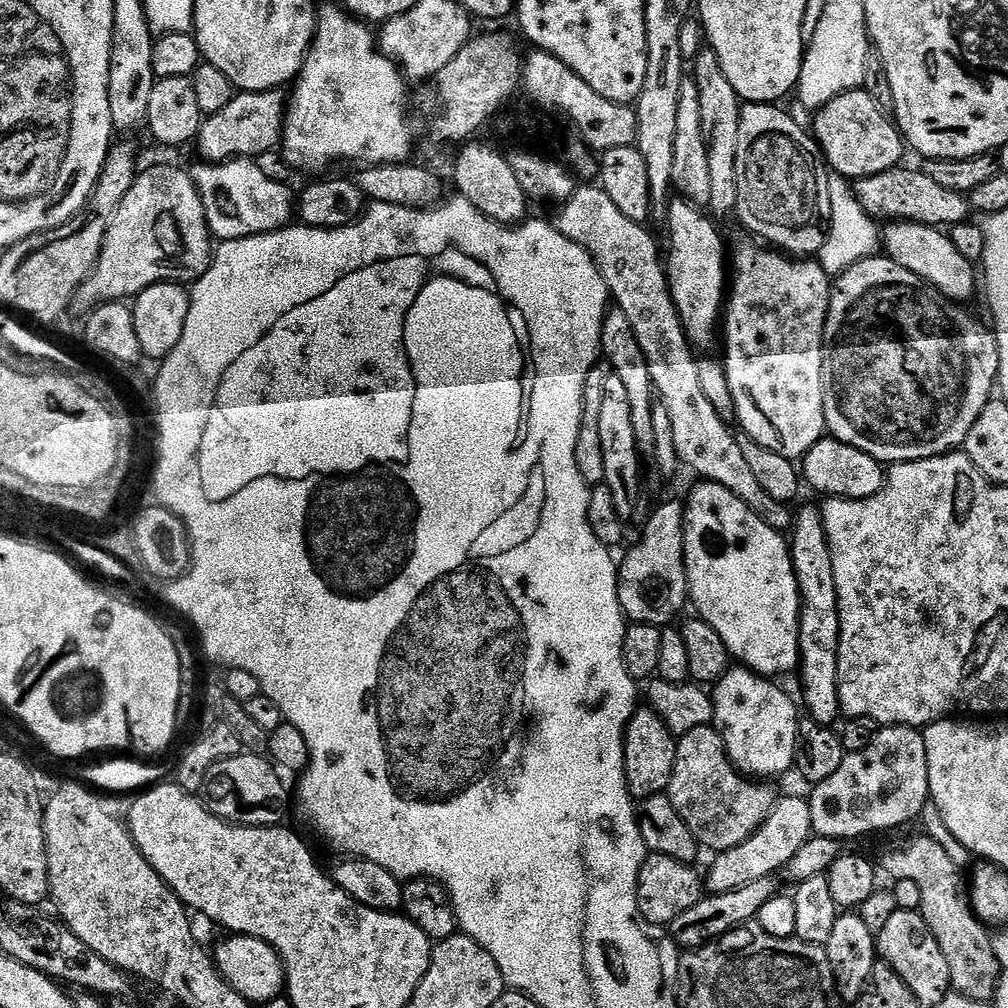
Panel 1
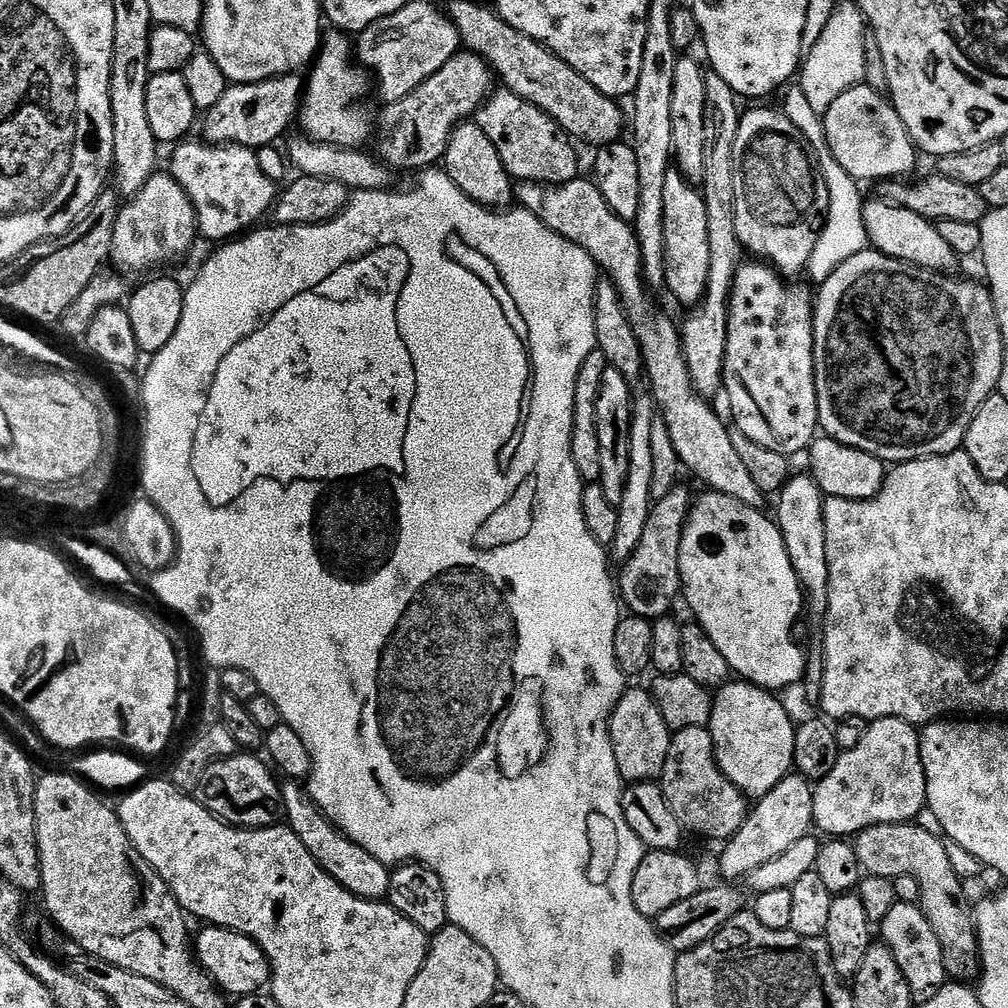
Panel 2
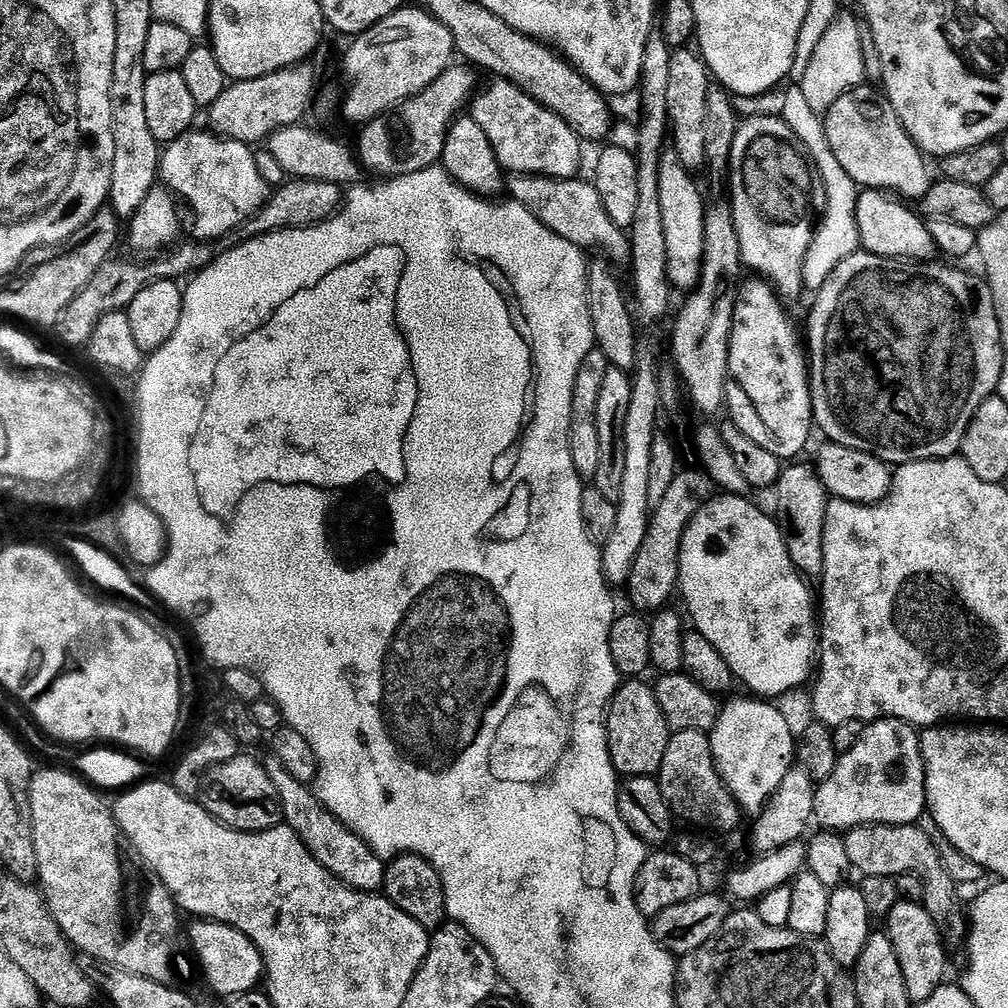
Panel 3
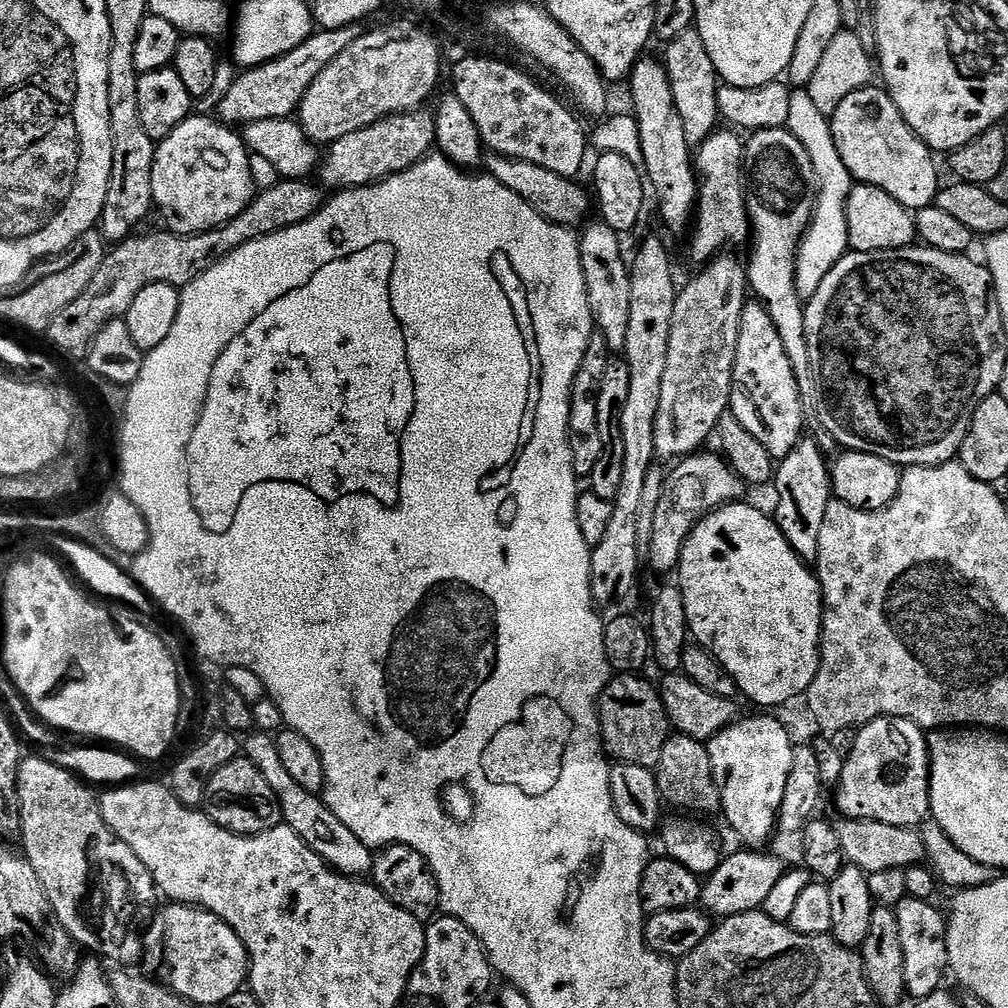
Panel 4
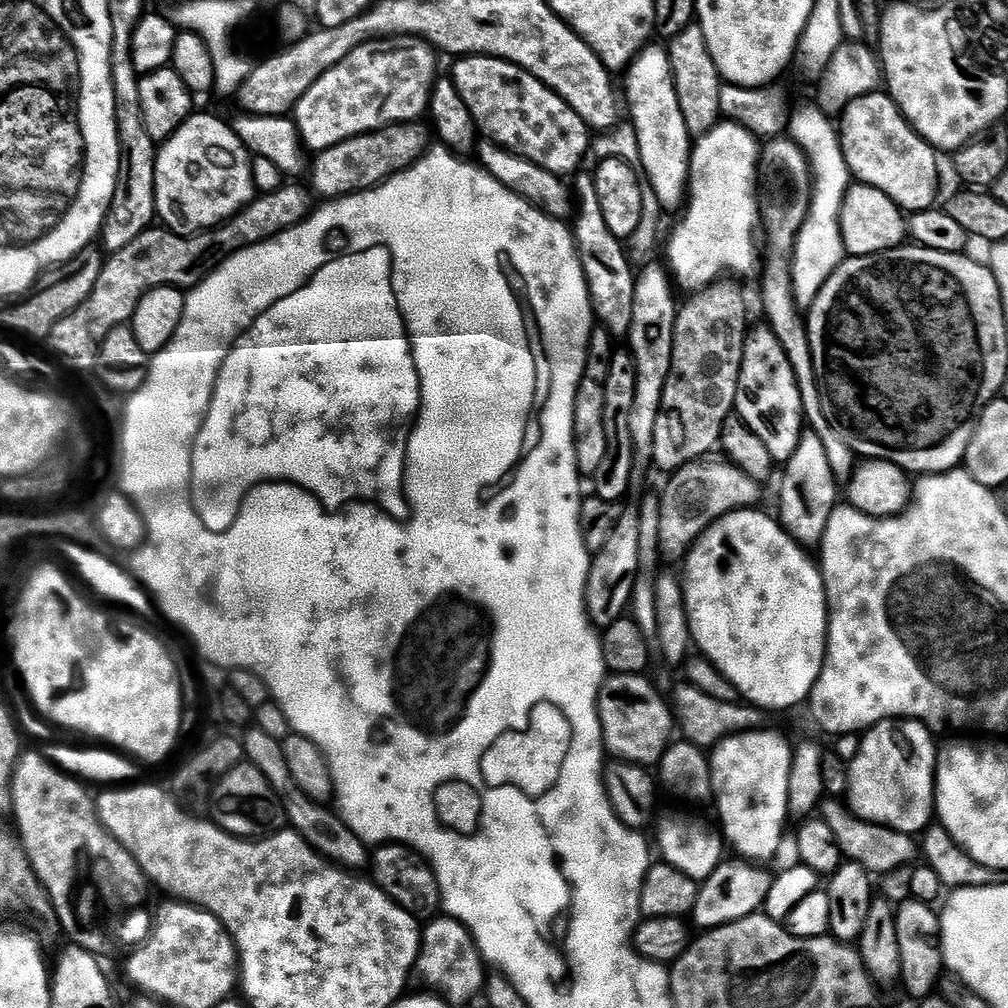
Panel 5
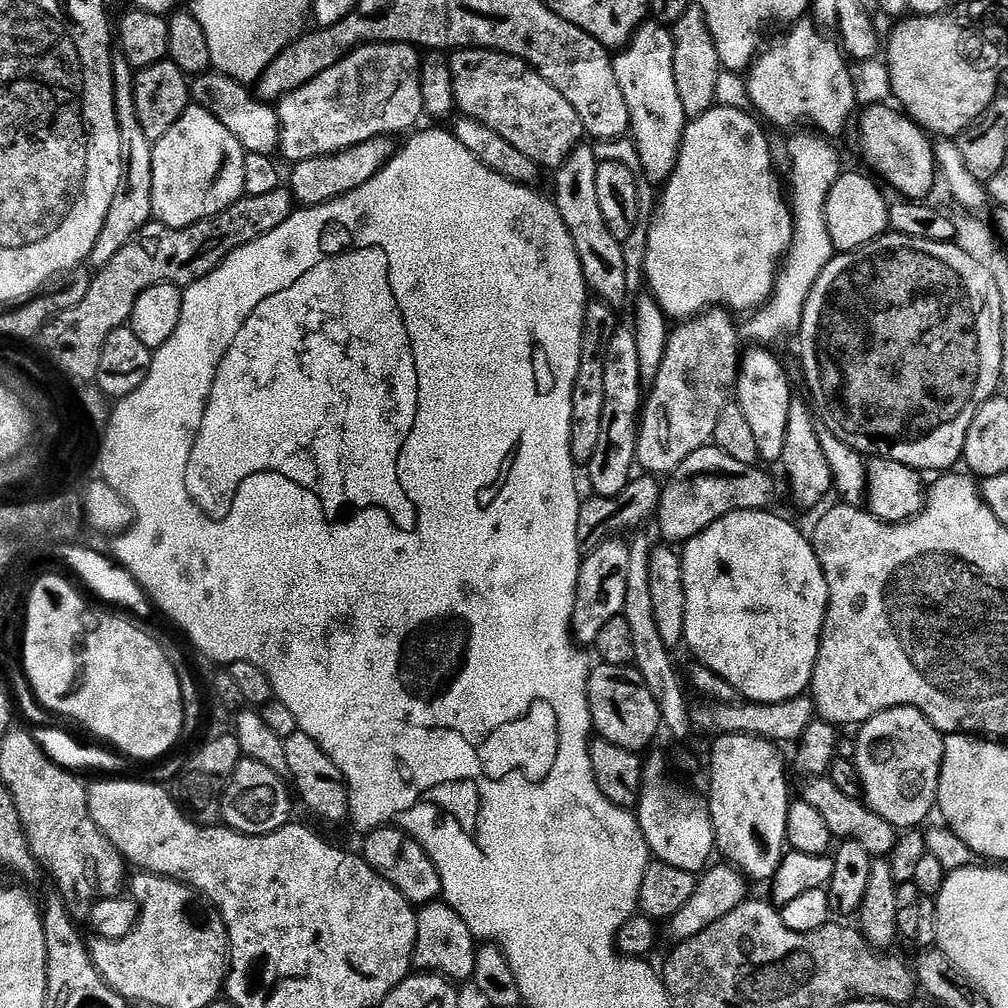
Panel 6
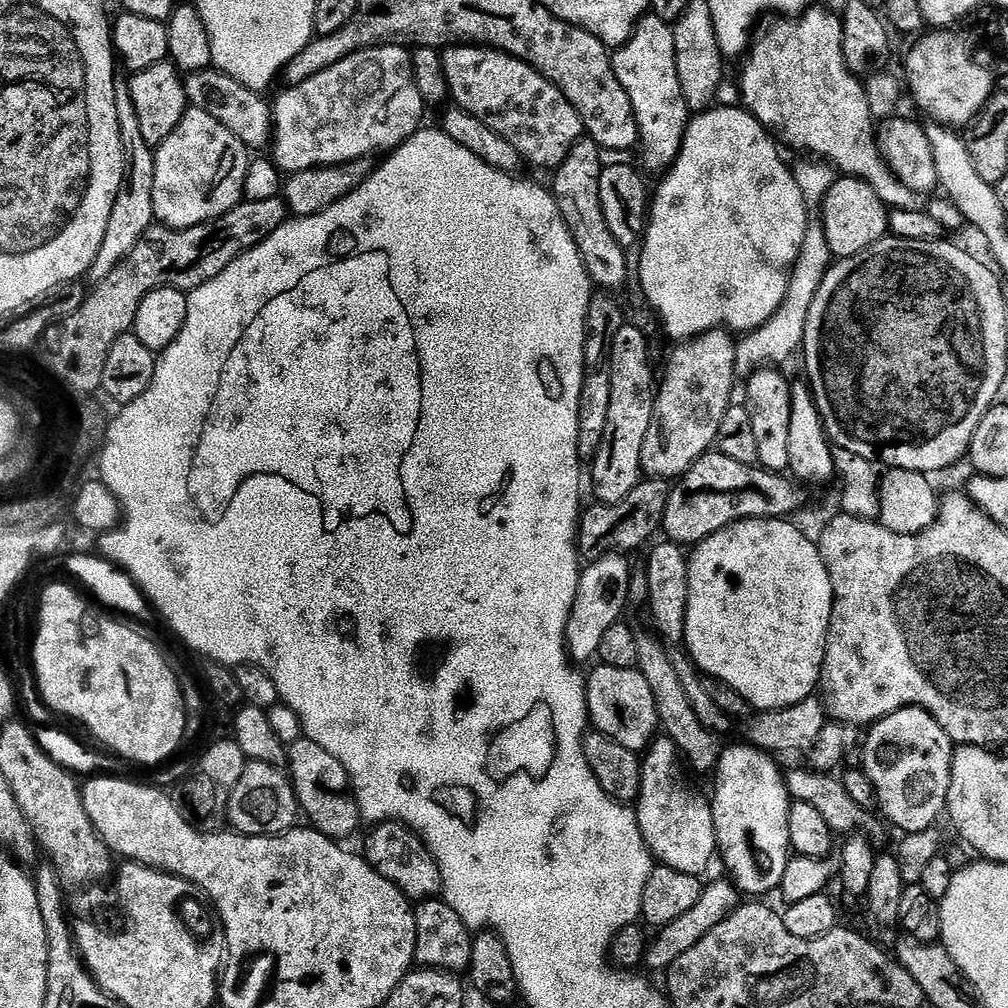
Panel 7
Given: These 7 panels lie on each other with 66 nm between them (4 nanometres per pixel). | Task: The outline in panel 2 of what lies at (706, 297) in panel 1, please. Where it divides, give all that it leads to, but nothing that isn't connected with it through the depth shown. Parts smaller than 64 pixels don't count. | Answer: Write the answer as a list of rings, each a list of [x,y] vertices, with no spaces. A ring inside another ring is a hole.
[[[678,170],[666,174],[663,189],[662,222],[666,226],[666,258],[664,259],[664,288],[672,291],[672,296],[680,304],[695,306],[704,299],[706,282],[710,278],[710,238],[706,226],[706,202],[703,191],[693,186]]]

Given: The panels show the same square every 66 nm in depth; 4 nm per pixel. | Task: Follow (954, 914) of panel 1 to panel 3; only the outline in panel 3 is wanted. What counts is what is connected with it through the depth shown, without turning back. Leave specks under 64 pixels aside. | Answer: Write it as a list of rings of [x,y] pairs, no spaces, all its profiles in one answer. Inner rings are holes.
[[[864,824],[861,828],[850,828],[843,833],[846,854],[850,854],[850,862],[855,871],[860,871],[861,877],[865,876],[901,876],[902,874],[918,874],[922,878],[926,889],[924,895],[924,908],[934,917],[939,917],[940,912],[956,913],[960,908],[958,896],[959,887],[952,880],[952,873],[946,867],[946,860],[940,857],[936,844],[916,824]]]

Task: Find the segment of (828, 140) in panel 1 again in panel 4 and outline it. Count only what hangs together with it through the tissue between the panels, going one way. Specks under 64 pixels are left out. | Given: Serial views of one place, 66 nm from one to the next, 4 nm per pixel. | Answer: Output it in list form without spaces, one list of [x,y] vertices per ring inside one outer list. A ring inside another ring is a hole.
[[[869,86],[846,94],[838,102],[830,123],[834,146],[838,146],[838,154],[853,181],[886,190],[886,194],[909,210],[935,205],[942,181],[932,161],[934,153],[916,137],[883,87]]]

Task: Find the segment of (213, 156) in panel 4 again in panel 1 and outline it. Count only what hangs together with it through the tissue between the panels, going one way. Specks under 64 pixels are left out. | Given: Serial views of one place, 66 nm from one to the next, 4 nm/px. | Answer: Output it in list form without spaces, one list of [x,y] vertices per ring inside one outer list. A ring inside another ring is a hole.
[[[231,158],[219,162],[199,162],[190,175],[206,214],[208,231],[217,241],[241,240],[262,232],[277,232],[294,220],[294,192],[283,180],[271,180],[258,170],[255,159]]]

